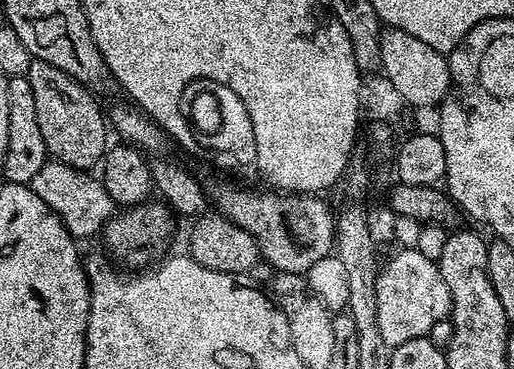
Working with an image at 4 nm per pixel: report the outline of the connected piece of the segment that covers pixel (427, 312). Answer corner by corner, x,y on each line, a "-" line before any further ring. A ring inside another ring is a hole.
402,248
390,261
381,265
378,281
376,282
376,318
380,326
380,338
391,348
395,349
404,342
412,342
417,336
429,337
432,326
436,322
447,319
451,315
450,288
444,282
437,263
424,254
420,254
417,248

